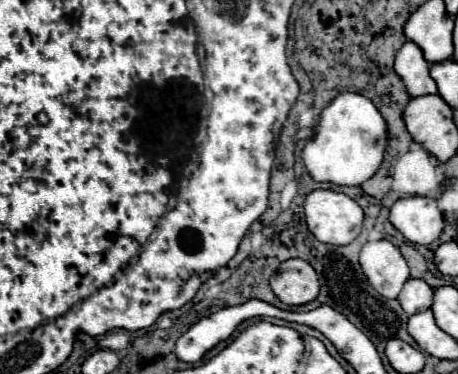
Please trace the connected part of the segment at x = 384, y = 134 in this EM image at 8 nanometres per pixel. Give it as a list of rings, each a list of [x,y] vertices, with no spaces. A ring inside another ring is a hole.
[[[340,93],[320,113],[316,133],[308,139],[302,159],[314,181],[334,185],[360,185],[374,177],[388,145],[388,127],[376,105],[358,93]]]

